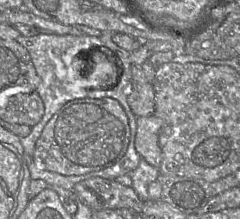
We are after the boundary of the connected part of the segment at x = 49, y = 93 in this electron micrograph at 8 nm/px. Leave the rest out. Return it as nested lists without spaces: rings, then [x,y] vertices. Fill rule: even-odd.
[[[66,25],[66,26],[76,26],[76,29],[79,30],[80,32],[78,32],[75,35],[37,34],[36,36],[33,36],[33,37],[24,37],[20,35],[16,40],[20,45],[22,45],[28,51],[31,57],[36,73],[40,78],[40,84],[38,85],[36,92],[38,93],[38,95],[40,96],[44,104],[44,115],[40,120],[40,122],[32,127],[31,132],[27,137],[19,138],[19,139],[21,141],[22,147],[25,152],[25,160],[27,162],[30,178],[32,180],[44,180],[48,184],[48,186],[59,186],[64,188],[67,191],[73,192],[74,186],[77,183],[86,179],[100,177],[103,179],[115,180],[119,176],[128,174],[129,172],[137,168],[140,162],[141,156],[138,154],[135,148],[135,138],[137,133],[136,116],[131,111],[131,108],[127,101],[127,97],[132,91],[132,79],[131,79],[132,63],[130,61],[131,52],[128,52],[120,48],[119,46],[117,46],[112,40],[113,33],[111,32],[101,32],[94,28],[83,26],[83,25]],[[94,49],[103,51],[103,54],[105,54],[106,56],[109,56],[109,58],[111,57],[110,59],[111,64],[115,65],[115,62],[116,62],[117,63],[116,65],[119,66],[118,73],[115,74],[114,79],[111,78],[111,76],[107,77],[101,82],[100,85],[98,85],[98,82],[92,81],[91,79],[90,62],[91,62],[91,55],[92,55],[91,52]],[[85,98],[88,98],[88,99],[112,98],[117,100],[121,104],[122,108],[124,109],[127,115],[128,123],[130,127],[130,141],[129,141],[129,146],[125,155],[121,158],[121,160],[118,163],[116,163],[111,167],[105,168],[100,171],[89,172],[86,174],[76,175],[76,176],[64,176],[55,172],[49,172],[46,170],[38,169],[33,162],[32,156],[35,149],[35,144],[39,139],[44,127],[49,122],[49,120],[54,116],[54,114],[58,112],[66,103],[76,99],[85,99]]]

